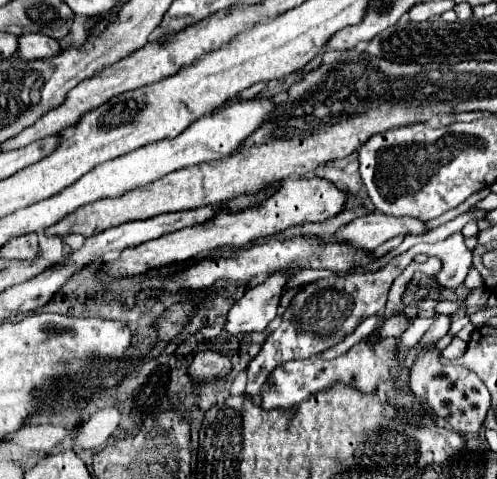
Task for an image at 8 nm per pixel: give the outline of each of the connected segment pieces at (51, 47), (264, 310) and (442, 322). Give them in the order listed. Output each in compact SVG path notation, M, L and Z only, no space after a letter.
M33 33L19 37L19 51L25 59L51 59L61 53L61 45L47 35Z
M279 271L277 275L271 275L265 283L247 289L245 295L231 307L225 331L229 335L263 331L275 319L281 295L291 277L293 273Z
M437 315L435 317L435 323L427 331L429 339L441 339L449 331L449 325L451 325L451 317L449 315Z

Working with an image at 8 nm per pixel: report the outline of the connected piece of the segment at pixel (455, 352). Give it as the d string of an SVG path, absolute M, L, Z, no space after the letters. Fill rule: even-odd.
M459 337L452 339L452 342L442 351L441 355L448 359L455 359L463 355L467 349L467 343Z

